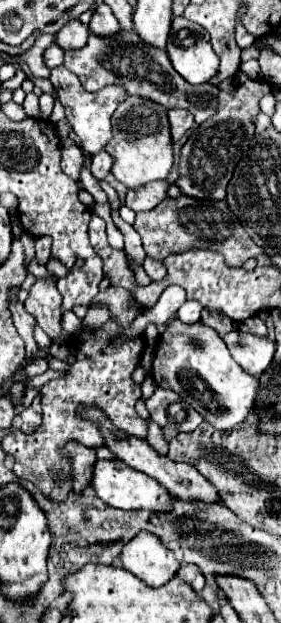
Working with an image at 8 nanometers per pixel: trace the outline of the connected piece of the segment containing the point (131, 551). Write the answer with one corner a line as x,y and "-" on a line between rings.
140,531
122,547
118,565
122,565
150,587
160,587
162,583
170,581
180,567
174,553
148,531

